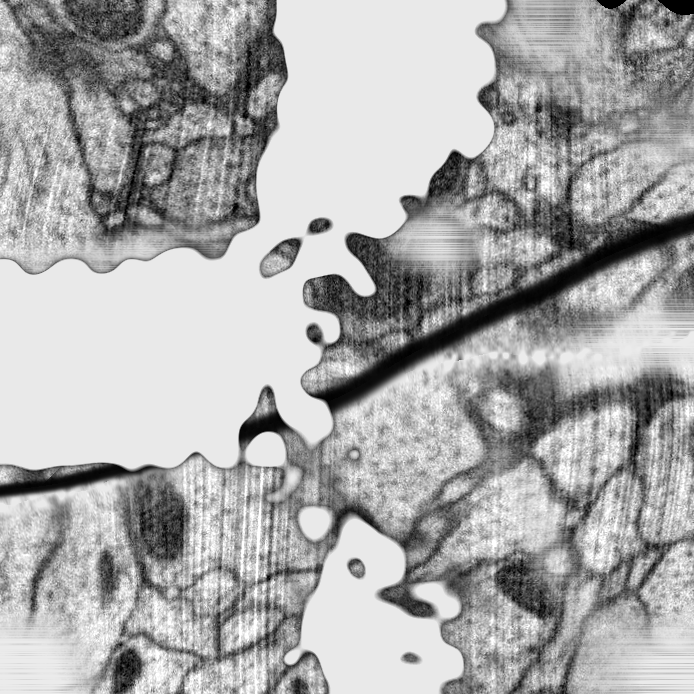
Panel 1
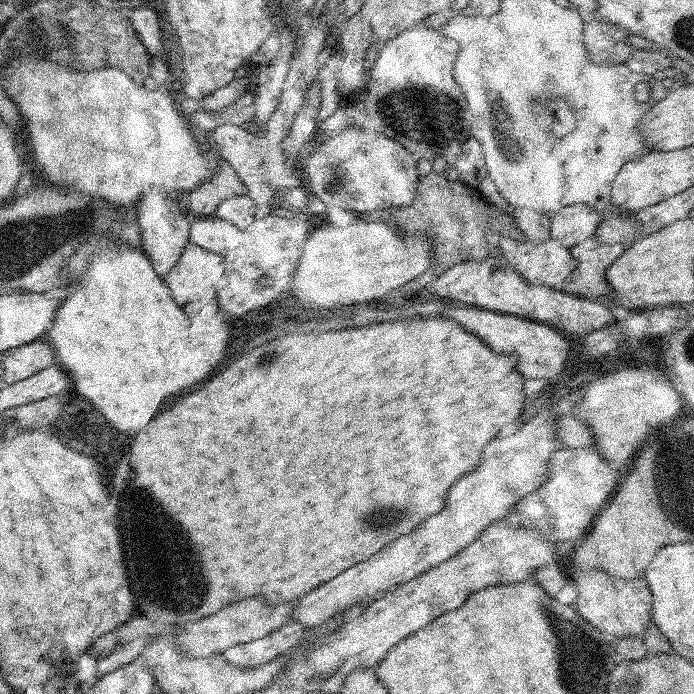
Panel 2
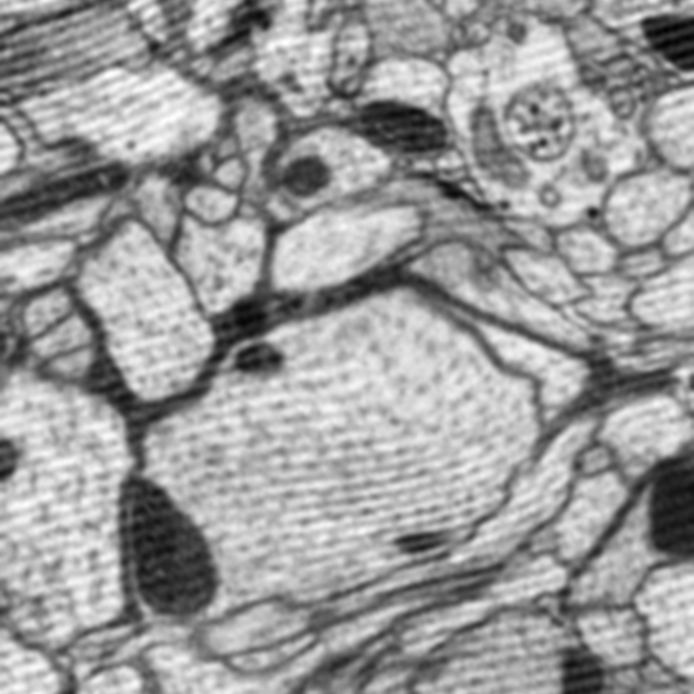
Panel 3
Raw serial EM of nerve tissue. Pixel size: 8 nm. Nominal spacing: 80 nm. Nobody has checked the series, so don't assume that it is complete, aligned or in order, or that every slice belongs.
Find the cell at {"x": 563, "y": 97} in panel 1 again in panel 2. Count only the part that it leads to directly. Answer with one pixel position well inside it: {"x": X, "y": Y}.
{"x": 607, "y": 42}

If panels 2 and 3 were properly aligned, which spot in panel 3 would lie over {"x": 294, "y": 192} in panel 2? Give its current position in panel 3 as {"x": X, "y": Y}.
{"x": 263, "y": 191}

